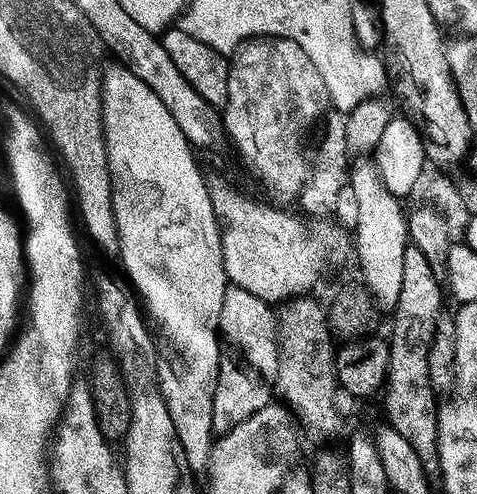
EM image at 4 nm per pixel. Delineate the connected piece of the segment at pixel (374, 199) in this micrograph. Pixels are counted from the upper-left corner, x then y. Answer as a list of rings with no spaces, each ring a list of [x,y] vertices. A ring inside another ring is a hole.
[[[358,156],[351,161],[348,186],[355,191],[355,199],[359,205],[359,221],[354,235],[361,281],[373,294],[381,309],[393,309],[399,301],[404,274],[404,250],[409,245],[405,211],[402,212],[399,197],[394,196],[384,185],[371,157]]]

